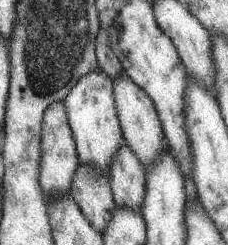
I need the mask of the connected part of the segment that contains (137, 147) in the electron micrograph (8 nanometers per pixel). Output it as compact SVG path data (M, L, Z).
M125 75L122 77L118 76L112 81L112 95L122 139L128 144L128 147L133 153L136 154L136 157L145 168L152 160L155 160L160 155L160 152L165 146L162 128L160 127L152 102Z

